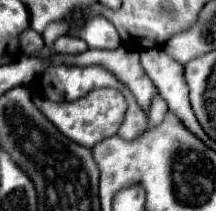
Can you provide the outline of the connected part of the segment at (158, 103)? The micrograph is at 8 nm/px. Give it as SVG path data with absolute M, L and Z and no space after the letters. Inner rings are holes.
M157 94L152 101L150 110L148 111L149 125L157 126L160 124L167 111L168 108L166 102L160 94Z

